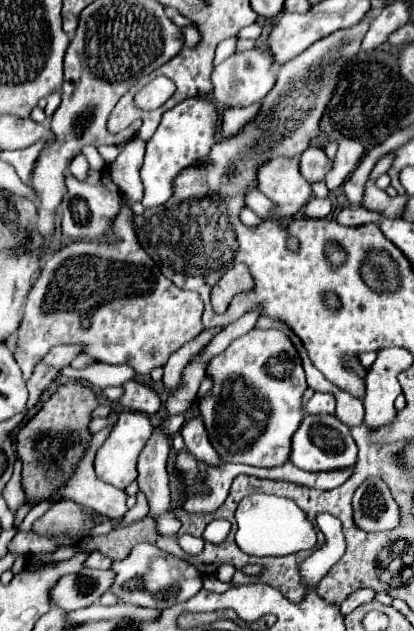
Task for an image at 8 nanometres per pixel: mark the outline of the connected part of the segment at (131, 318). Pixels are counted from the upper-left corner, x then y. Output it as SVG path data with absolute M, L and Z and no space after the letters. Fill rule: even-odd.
M122 208L114 222L114 234L120 238L118 244L94 244L94 242L72 242L62 250L54 252L42 266L40 278L28 292L24 302L24 316L18 330L16 362L28 380L38 360L50 350L50 346L62 342L82 342L86 352L106 364L130 364L136 374L150 374L154 368L164 366L172 352L194 340L202 328L202 298L196 292L174 286L152 258L140 246L134 232L134 212Z

